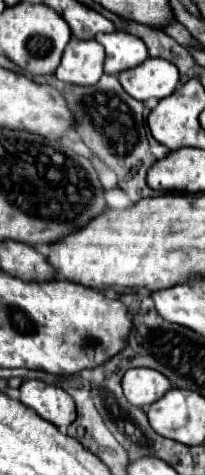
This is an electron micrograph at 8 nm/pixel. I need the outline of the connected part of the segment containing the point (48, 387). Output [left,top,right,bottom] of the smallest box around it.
[19,380,77,432]

